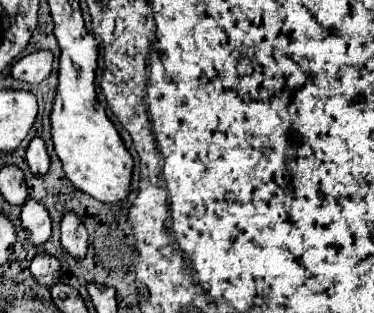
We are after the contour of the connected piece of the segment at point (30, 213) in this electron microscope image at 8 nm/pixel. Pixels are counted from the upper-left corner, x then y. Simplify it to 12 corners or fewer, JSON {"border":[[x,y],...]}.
{"border":[[27,200],[21,210],[23,230],[31,244],[51,238],[45,206]]}

